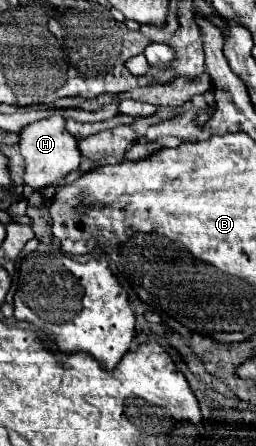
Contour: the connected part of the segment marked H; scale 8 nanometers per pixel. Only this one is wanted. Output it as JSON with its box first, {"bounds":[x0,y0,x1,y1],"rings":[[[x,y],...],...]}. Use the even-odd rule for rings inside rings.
{"bounds":[20,115,82,189],"rings":[[[52,115],[48,119],[36,121],[26,125],[20,131],[20,153],[26,161],[26,173],[24,173],[24,183],[30,185],[32,189],[44,189],[48,185],[54,185],[68,173],[80,167],[82,153],[78,149],[78,141],[74,135],[66,131],[66,121],[60,115]]]}

